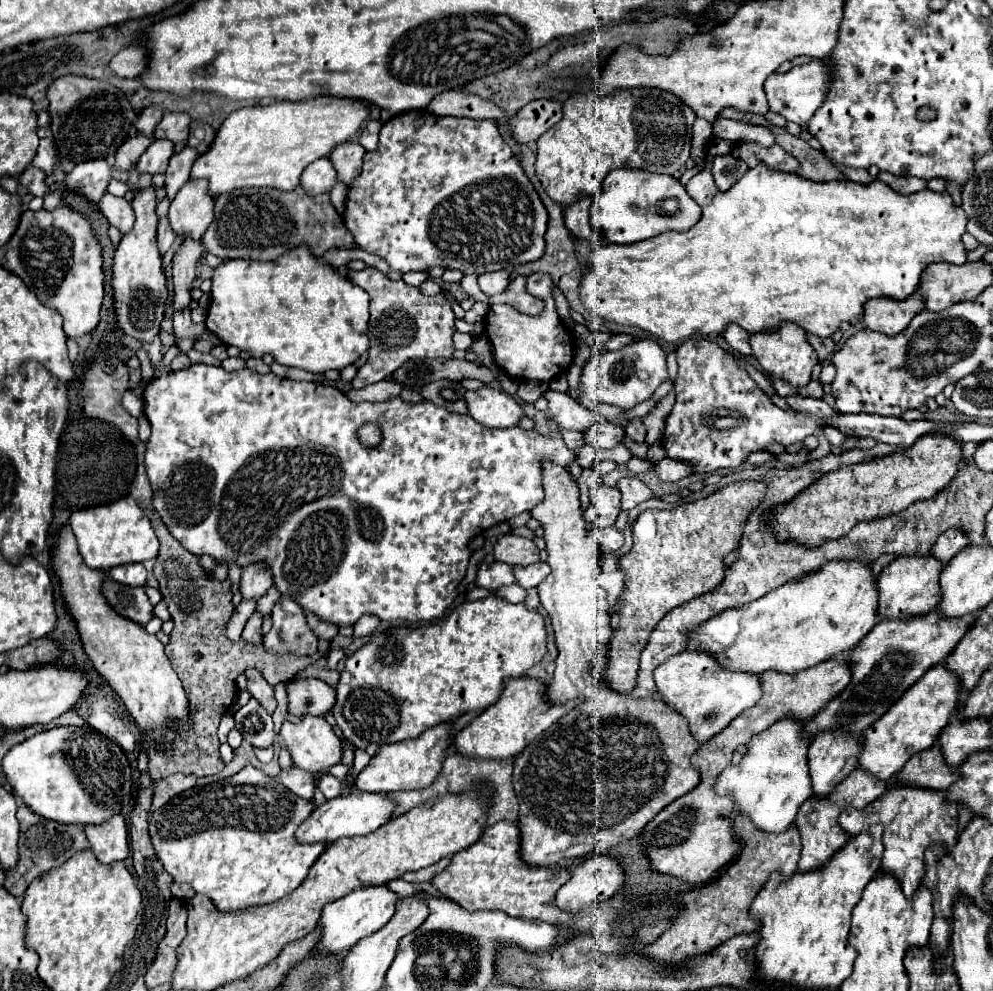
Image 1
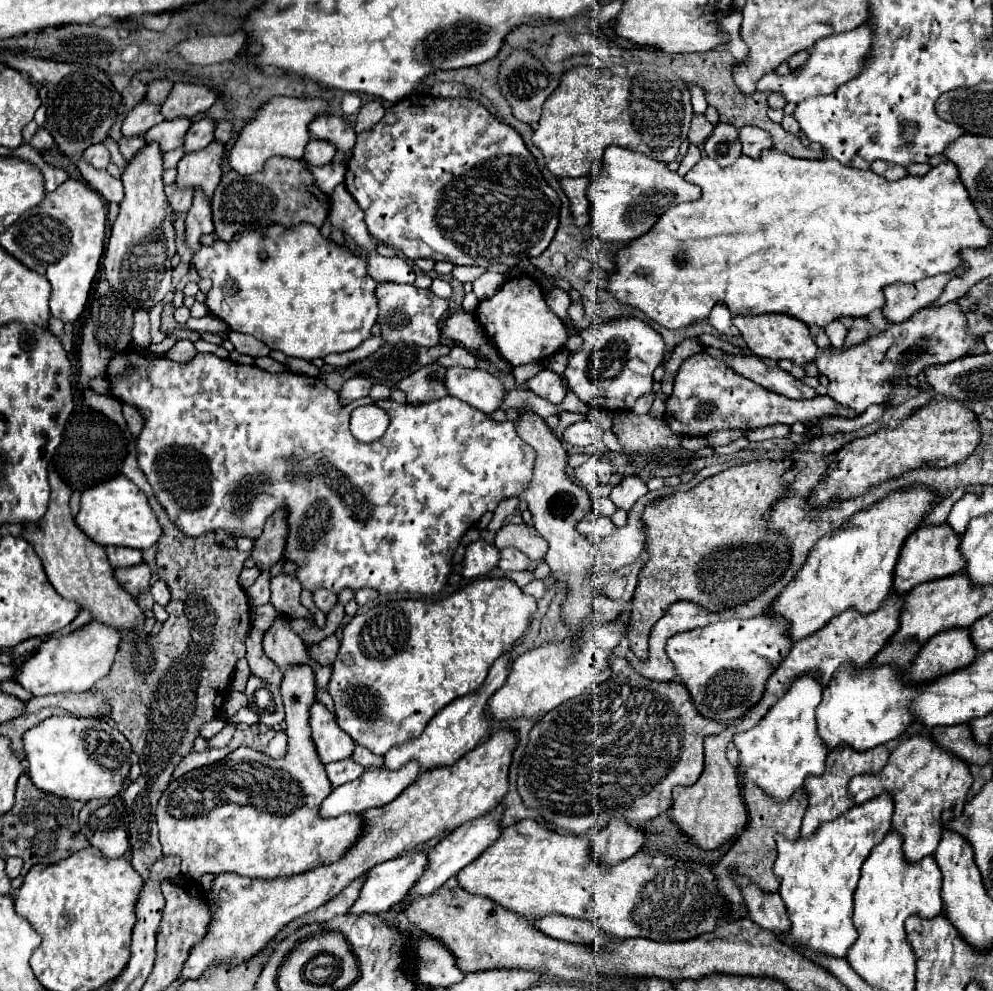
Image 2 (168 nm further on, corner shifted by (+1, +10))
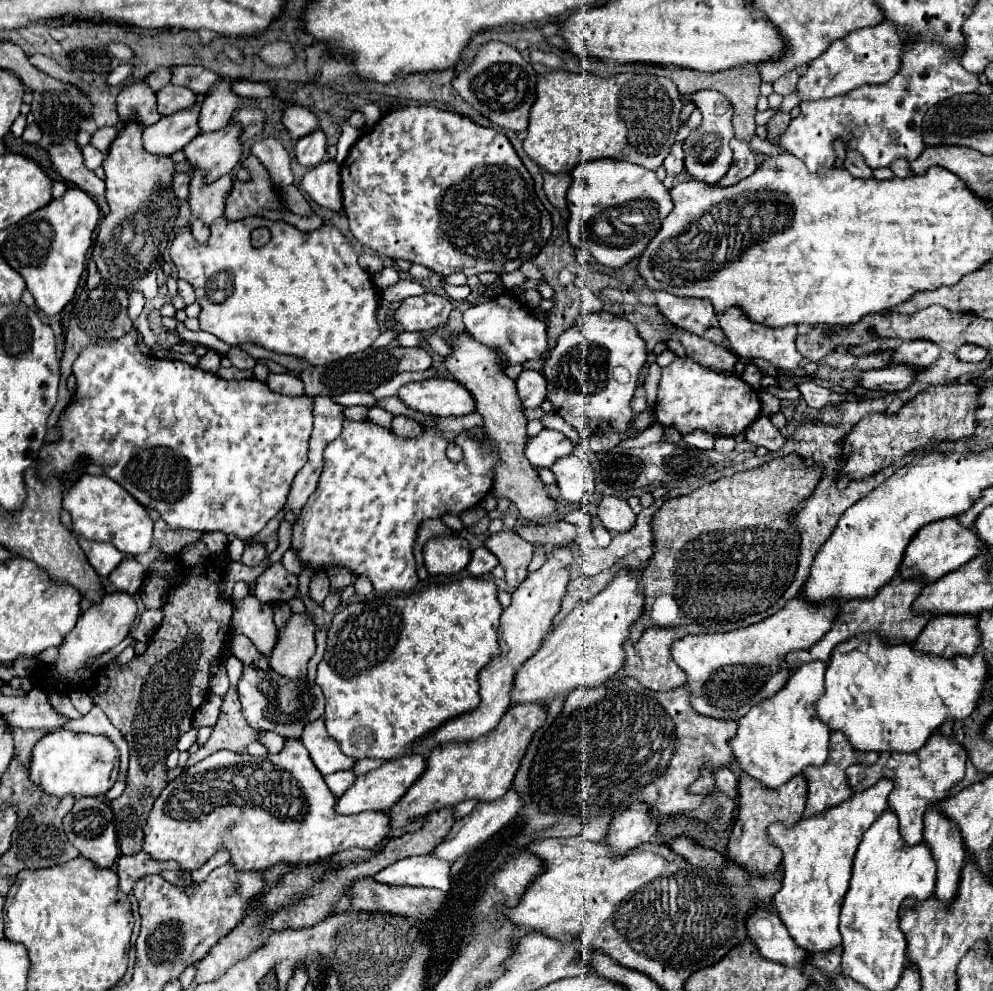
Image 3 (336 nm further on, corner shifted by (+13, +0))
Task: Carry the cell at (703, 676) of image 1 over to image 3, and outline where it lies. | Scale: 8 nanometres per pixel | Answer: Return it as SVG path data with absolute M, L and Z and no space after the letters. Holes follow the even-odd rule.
M800 598L790 600L772 618L760 620L752 626L724 632L724 634L698 634L684 636L672 644L672 660L686 672L686 688L690 690L692 708L718 720L740 720L752 706L772 698L788 680L786 654L810 648L832 626L832 616L838 606L812 610Z

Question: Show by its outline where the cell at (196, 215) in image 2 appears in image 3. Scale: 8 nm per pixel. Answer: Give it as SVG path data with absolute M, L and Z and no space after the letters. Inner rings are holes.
M192 174L188 194L192 218L202 220L204 224L212 224L216 218L220 218L220 214L224 212L224 194L228 192L228 186L232 186L230 174L218 178L216 182L212 182L212 186L204 184L204 178L200 178L200 174Z

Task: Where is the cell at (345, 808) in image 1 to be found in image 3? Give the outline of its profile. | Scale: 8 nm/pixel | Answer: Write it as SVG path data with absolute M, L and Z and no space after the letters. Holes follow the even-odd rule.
M406 754L406 756L398 756L390 762L384 762L380 768L360 774L356 778L356 782L342 796L336 798L334 812L336 814L386 812L392 808L392 804L396 800L400 800L406 794L406 790L416 782L416 778L424 772L424 768L426 768L426 760L424 760L424 756L418 756L418 754Z

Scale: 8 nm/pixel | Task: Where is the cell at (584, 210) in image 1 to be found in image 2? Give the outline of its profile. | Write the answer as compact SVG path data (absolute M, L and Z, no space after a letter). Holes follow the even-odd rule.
M582 176L582 178L562 178L560 186L566 192L566 196L570 198L570 210L572 216L580 216L586 214L590 204L588 204L588 184L590 184L590 176Z

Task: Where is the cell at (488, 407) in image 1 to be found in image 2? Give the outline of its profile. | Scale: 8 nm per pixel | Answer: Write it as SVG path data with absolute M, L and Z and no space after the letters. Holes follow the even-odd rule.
M448 368L444 374L444 386L448 388L448 394L470 404L472 408L478 408L484 414L498 410L506 394L502 382L496 376L478 368Z

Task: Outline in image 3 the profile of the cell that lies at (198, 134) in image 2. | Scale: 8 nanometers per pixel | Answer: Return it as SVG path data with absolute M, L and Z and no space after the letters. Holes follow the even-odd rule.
M228 80L214 84L200 110L200 120L198 120L200 134L208 134L208 132L226 128L236 106L238 106L238 96L230 90Z

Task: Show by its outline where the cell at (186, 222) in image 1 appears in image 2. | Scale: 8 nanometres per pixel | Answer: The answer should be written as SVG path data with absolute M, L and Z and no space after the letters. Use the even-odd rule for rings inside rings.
M212 142L208 148L200 152L188 152L178 164L178 186L192 186L202 188L210 198L220 184L222 176L222 160L224 160L224 144Z

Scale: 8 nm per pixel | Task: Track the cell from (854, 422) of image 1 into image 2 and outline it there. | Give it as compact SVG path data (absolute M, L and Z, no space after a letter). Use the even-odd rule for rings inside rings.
M706 352L692 354L686 358L674 378L674 392L666 400L664 420L676 434L702 436L714 430L752 430L772 424L788 424L804 422L810 424L822 416L844 416L854 418L856 412L848 414L842 406L838 406L828 396L816 396L812 400L788 400L776 392L770 392L752 380L734 374L720 358L714 358Z

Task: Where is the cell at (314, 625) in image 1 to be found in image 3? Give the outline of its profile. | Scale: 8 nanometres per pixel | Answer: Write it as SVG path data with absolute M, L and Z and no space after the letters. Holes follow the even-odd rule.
M316 572L312 576L312 582L310 582L310 598L316 602L316 604L322 604L324 598L328 596L330 592L330 580L324 572Z

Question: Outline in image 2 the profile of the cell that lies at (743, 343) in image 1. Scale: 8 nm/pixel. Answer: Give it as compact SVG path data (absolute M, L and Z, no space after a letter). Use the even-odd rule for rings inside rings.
M716 304L716 308L712 308L712 316L708 316L708 322L720 332L720 334L728 334L728 336L738 336L738 328L732 324L732 314L728 312L728 308L724 308L724 304Z

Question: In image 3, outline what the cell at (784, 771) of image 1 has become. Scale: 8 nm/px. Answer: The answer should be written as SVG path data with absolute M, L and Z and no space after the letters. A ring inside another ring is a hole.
M808 662L808 666L802 666L788 678L788 682L782 686L782 690L772 696L770 700L764 700L760 706L754 706L744 718L738 720L738 732L734 738L730 738L730 748L734 752L734 758L738 766L758 780L766 788L780 788L790 778L798 776L808 766L822 766L828 756L828 726L822 726L820 718L816 718L816 702L824 694L824 672L826 666L822 662Z

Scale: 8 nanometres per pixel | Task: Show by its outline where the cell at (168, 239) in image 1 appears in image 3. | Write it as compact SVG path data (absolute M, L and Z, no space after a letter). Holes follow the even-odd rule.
M178 172L172 180L172 192L176 194L176 198L186 198L188 196L188 186L190 186L190 178L192 174L190 172Z

